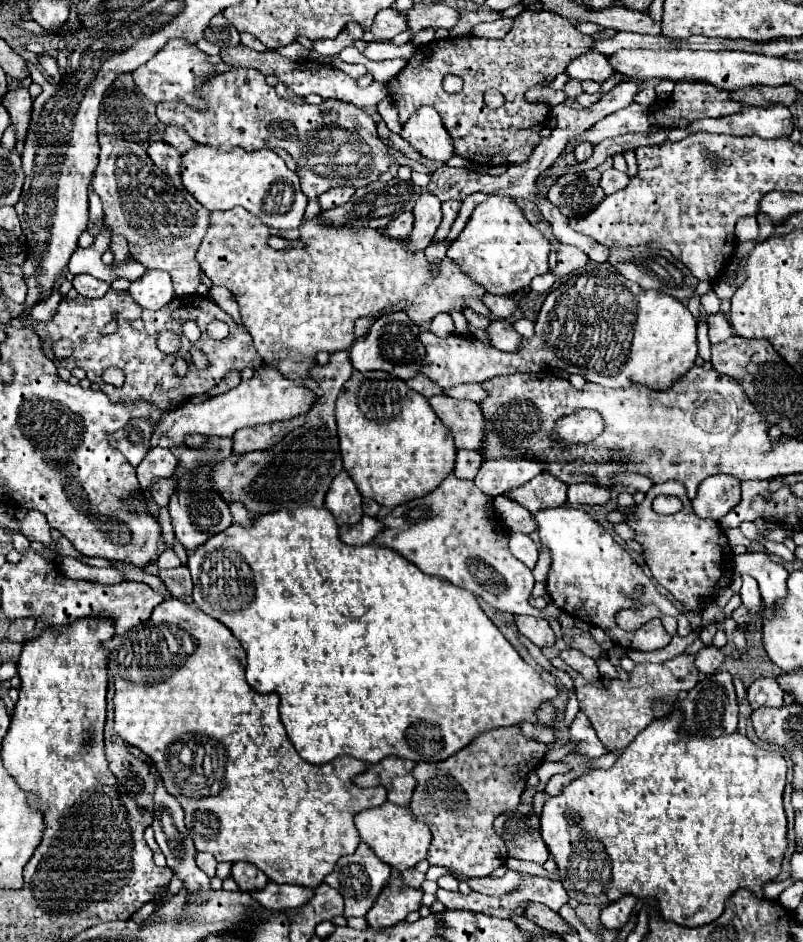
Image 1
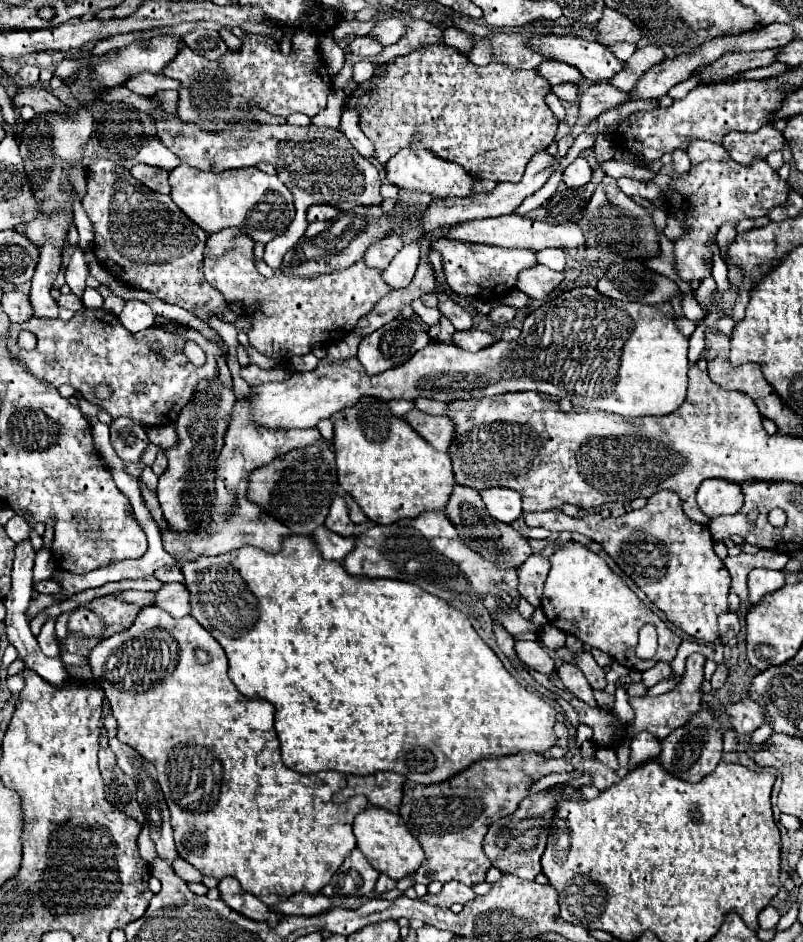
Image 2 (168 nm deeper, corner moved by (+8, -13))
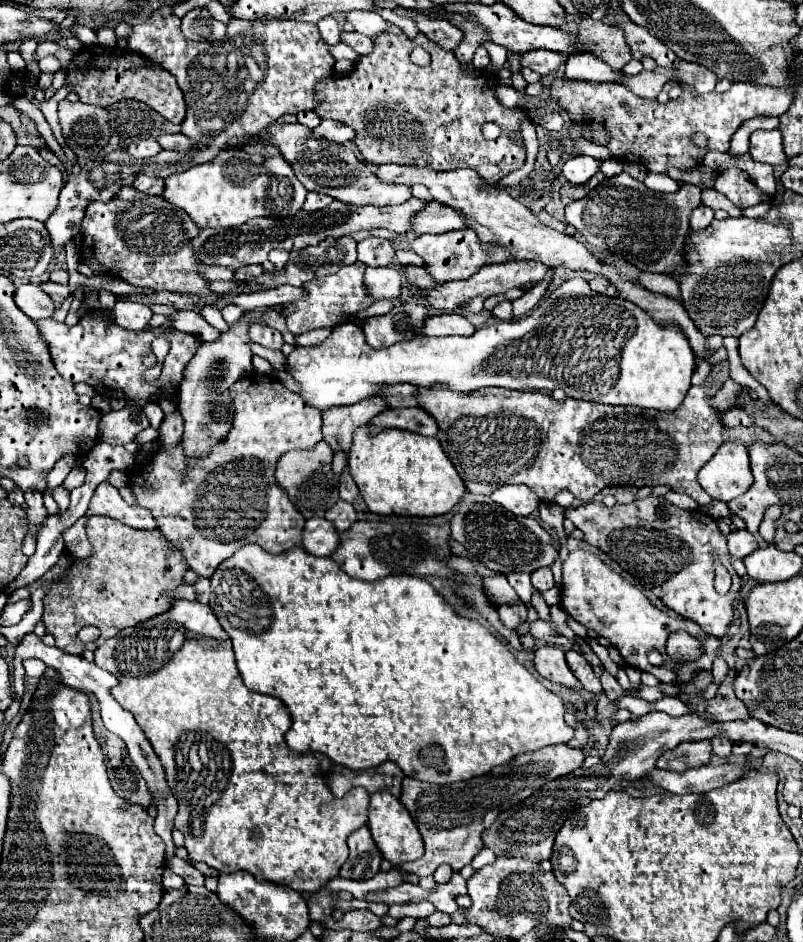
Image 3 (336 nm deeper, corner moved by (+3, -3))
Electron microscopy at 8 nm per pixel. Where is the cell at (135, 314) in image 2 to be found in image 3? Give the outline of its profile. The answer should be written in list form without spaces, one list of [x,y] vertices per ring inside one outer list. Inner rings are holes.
[[[117,301],[115,309],[113,309],[113,321],[117,325],[121,325],[123,329],[133,329],[133,331],[141,331],[149,325],[151,321],[151,309],[143,303],[137,301]]]

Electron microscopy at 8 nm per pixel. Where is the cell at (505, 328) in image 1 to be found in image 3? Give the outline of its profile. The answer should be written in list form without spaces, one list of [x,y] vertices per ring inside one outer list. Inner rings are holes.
[[[449,313],[449,315],[435,315],[429,317],[427,323],[421,329],[421,335],[471,335],[475,333],[475,325],[465,317],[465,315],[457,315],[457,313]]]

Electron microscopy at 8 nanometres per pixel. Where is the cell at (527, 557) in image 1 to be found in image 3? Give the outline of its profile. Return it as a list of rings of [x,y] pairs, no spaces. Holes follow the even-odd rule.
[[[543,567],[543,569],[537,569],[535,573],[531,573],[531,583],[537,591],[547,591],[547,589],[555,587],[551,567]]]

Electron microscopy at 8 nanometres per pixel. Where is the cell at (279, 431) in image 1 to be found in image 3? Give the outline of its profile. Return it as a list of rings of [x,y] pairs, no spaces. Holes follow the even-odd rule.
[[[249,373],[231,385],[231,397],[235,405],[235,419],[229,435],[209,453],[209,457],[189,461],[181,447],[171,451],[157,451],[151,455],[149,465],[139,463],[129,471],[127,485],[133,489],[137,503],[151,511],[157,521],[157,529],[163,537],[181,551],[189,569],[197,575],[211,577],[217,565],[233,555],[247,543],[257,543],[269,553],[283,553],[301,541],[305,519],[287,499],[285,491],[275,483],[275,463],[291,449],[311,449],[321,441],[321,411],[303,405],[303,399],[283,387],[277,379],[263,373]]]

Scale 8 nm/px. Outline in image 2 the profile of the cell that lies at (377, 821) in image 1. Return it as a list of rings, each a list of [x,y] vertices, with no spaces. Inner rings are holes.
[[[382,807],[364,809],[354,819],[354,835],[356,835],[358,847],[362,849],[366,859],[372,863],[372,867],[376,871],[388,875],[394,881],[412,875],[422,865],[424,851],[422,851],[420,843],[416,843],[412,833],[408,831],[408,827],[402,823],[400,815],[396,815],[392,811],[386,811]]]

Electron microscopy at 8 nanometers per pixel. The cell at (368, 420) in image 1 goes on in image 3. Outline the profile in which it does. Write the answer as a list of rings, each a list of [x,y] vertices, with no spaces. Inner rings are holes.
[[[371,423],[355,431],[347,467],[371,513],[433,517],[449,513],[465,493],[465,485],[443,453],[437,437],[423,437],[403,429],[371,433]]]

